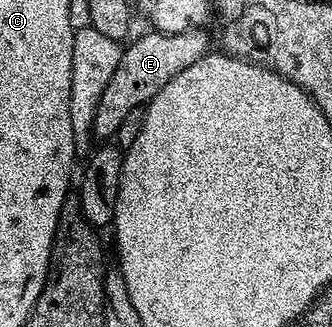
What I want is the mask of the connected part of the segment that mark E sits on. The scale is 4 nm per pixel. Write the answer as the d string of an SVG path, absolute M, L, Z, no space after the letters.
M205 30L185 31L184 33L176 33L175 35L163 35L161 33L149 33L150 35L142 35L130 48L122 51L119 65L116 67L116 73L112 75L111 81L104 88L104 97L100 97L100 105L96 105L96 117L94 118L93 134L99 135L102 141L109 140L109 135L114 135L126 123L126 118L133 113L134 110L145 108L152 97L156 97L156 93L160 93L160 89L164 89L164 85L168 85L168 81L172 81L172 77L176 77L176 73L184 73L184 69L188 69L188 65L192 65L196 61L200 61L200 57L204 57L211 50L210 39L206 36Z

